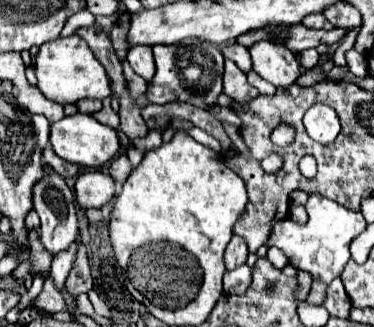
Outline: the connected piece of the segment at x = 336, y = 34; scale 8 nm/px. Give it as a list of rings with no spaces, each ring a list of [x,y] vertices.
[[[292,24],[286,26],[288,40],[284,42],[286,48],[292,52],[302,52],[306,48],[318,48],[320,44],[336,44],[346,36],[346,28],[332,28],[332,30],[308,30],[302,24]]]

